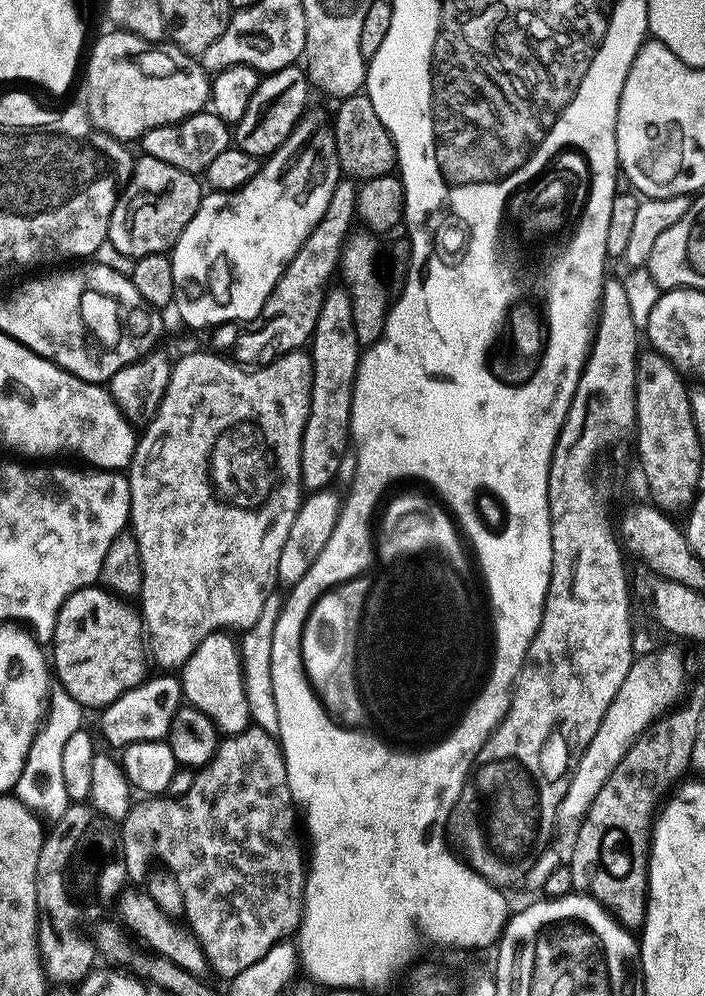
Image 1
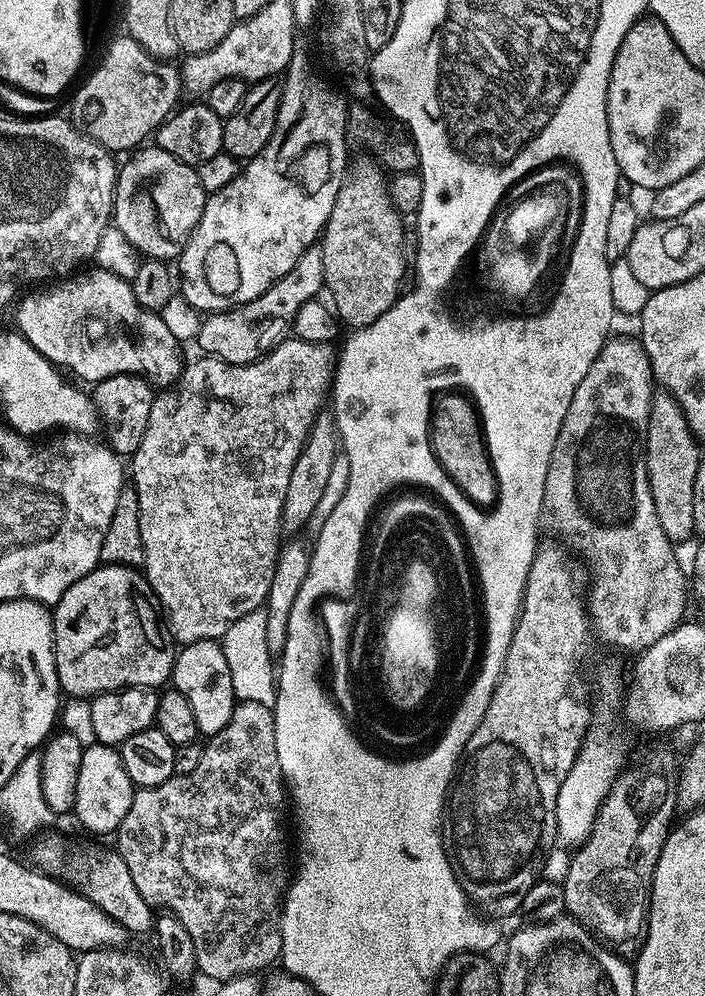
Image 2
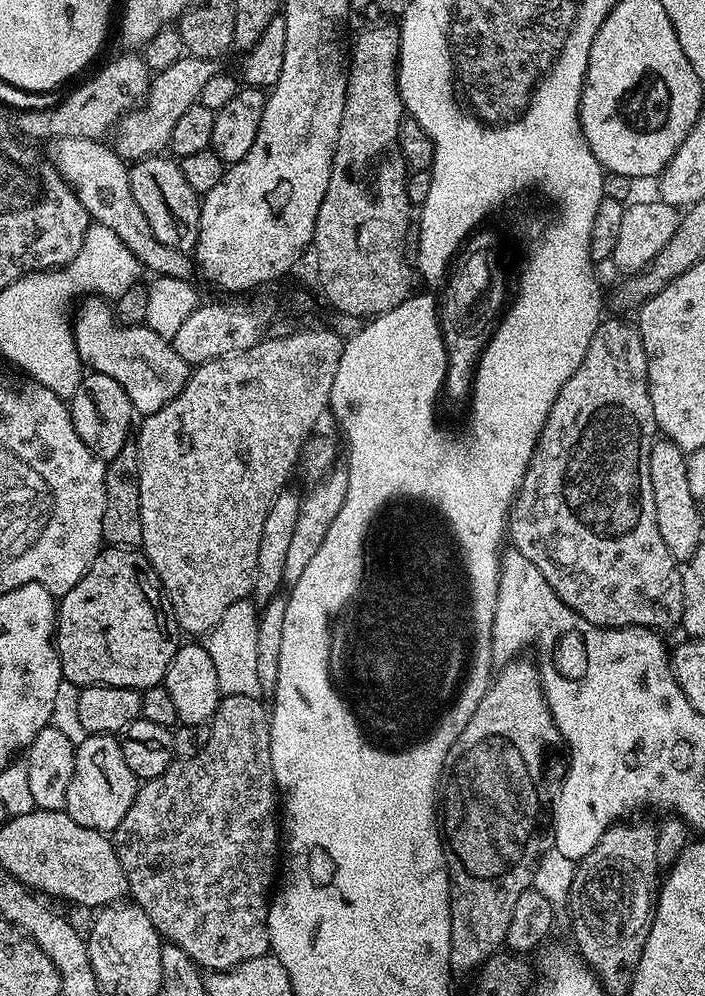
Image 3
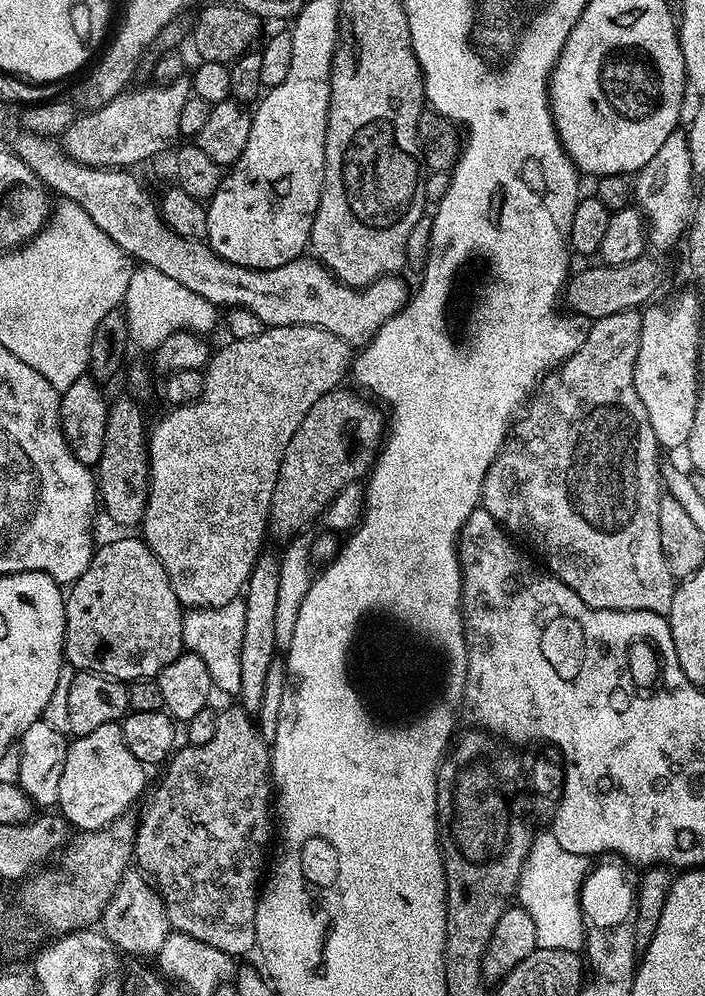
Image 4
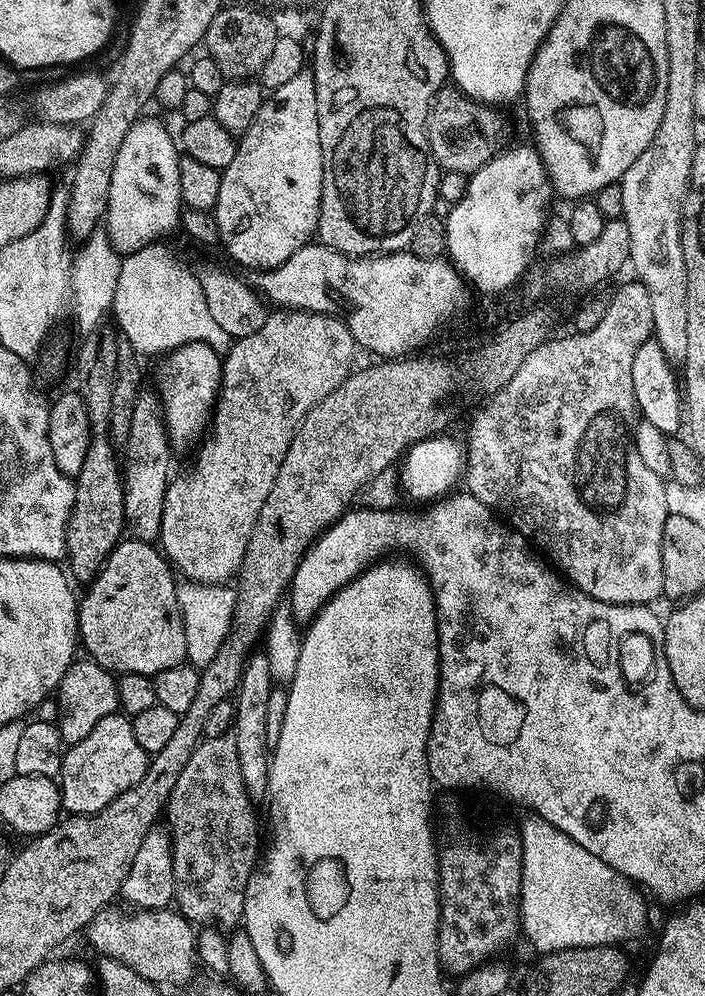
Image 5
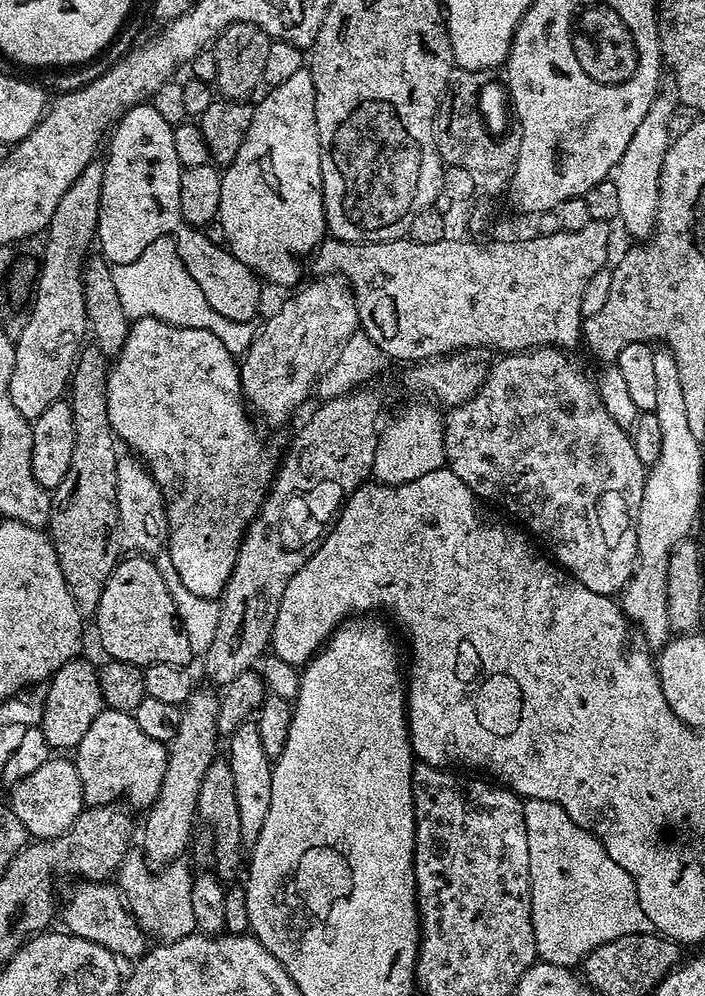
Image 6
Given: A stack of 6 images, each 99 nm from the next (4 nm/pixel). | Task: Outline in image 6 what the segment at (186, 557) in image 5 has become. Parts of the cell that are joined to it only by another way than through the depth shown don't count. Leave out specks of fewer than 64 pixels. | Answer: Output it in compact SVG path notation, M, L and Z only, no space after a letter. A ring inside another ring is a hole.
M316 278L313 284L305 283L293 300L288 300L268 321L264 329L255 333L247 352L239 361L240 385L244 391L245 401L251 411L265 416L272 424L284 424L304 404L304 399L317 387L324 375L324 369L339 352L340 347L360 328L360 315L356 309L355 295L347 283L340 278Z

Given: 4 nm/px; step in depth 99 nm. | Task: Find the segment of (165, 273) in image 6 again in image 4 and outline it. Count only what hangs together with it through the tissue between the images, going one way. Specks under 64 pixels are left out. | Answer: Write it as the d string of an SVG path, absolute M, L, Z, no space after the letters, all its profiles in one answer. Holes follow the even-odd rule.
M137 267L130 278L130 286L122 303L122 311L128 323L128 339L133 345L147 350L155 350L170 334L175 332L198 332L208 334L216 324L218 309L216 305L206 302L202 294L194 294L194 290L186 290L174 278L162 274L162 270Z

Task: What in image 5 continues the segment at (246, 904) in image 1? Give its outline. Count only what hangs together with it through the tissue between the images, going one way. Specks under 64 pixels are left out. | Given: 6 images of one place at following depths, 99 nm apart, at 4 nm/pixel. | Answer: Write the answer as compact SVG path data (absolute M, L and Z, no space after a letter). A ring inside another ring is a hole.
M231 731L223 732L218 738L201 739L190 754L190 762L182 766L182 774L178 774L178 782L174 782L166 809L166 828L172 841L172 873L176 891L174 904L180 915L193 925L232 930L243 921L246 886L258 867L258 857L262 852L256 808L257 805L246 790L246 782L242 782L238 745Z

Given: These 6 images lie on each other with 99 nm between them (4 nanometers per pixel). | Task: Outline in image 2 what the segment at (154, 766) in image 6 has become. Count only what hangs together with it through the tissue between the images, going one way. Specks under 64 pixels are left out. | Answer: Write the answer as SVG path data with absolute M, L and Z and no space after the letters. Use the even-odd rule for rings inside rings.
M89 744L82 754L82 766L78 766L78 790L74 816L84 828L92 832L115 833L126 810L130 810L134 785L126 766L122 766L119 751L111 744Z

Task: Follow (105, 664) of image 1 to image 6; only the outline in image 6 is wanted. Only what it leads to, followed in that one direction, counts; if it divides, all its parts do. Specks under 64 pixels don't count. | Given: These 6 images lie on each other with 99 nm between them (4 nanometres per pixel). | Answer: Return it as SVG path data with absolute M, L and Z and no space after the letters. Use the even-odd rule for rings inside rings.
M128 554L117 563L106 582L106 590L102 590L102 602L98 602L94 623L96 636L100 639L100 648L108 660L121 660L141 666L149 664L188 666L191 665L191 660L194 660L190 642L186 638L183 626L180 625L180 617L176 614L174 598L158 570L155 559L139 554Z

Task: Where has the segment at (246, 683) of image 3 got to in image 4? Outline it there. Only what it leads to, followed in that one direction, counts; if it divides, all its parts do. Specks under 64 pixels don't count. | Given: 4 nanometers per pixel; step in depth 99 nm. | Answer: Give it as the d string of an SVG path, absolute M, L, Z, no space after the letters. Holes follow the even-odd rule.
M237 598L221 608L194 608L184 612L182 638L187 651L198 654L210 670L213 689L217 693L239 693L242 686L242 633L246 622L246 606Z

